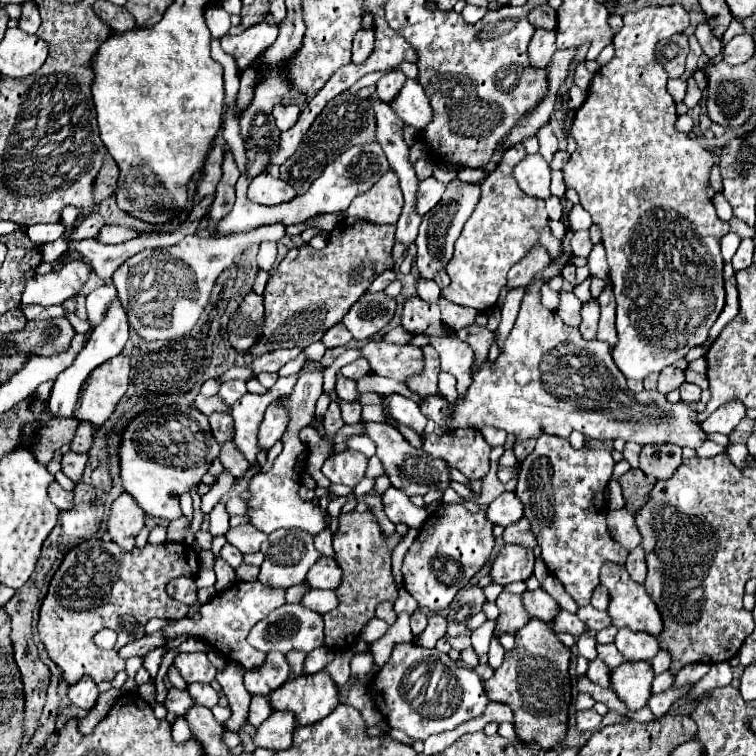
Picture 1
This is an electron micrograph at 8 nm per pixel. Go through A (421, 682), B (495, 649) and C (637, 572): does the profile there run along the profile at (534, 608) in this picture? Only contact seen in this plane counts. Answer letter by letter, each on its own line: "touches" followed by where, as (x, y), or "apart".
A: apart
B: apart
C: apart

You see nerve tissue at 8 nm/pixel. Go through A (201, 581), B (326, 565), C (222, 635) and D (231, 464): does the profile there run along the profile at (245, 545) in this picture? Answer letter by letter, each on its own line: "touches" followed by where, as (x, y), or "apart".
A: apart
B: apart
C: apart
D: apart

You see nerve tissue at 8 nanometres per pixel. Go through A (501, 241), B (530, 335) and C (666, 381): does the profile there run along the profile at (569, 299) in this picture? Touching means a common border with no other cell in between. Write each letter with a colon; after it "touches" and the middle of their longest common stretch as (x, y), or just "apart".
A: apart
B: touches (564, 320)
C: apart

